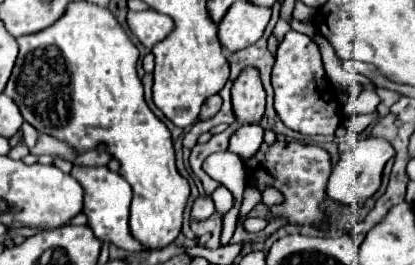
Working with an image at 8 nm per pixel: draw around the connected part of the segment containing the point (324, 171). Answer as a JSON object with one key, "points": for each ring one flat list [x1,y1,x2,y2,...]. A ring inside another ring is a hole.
{"points":[[263,142,253,158,241,158,245,166,247,184,255,186,261,194,265,188,275,188,283,194,283,202,275,206,267,206,273,218,283,218,287,224,307,226,315,224,323,228,329,236,337,236,339,230,333,230,329,224,329,216,321,210,321,204,327,200,327,180,331,176,331,156,325,148,317,144,303,142]]}

